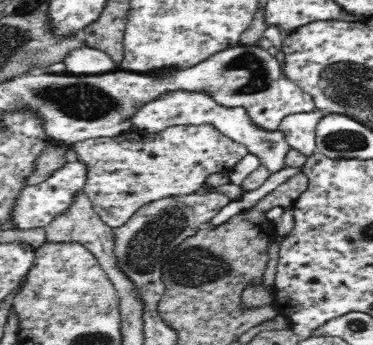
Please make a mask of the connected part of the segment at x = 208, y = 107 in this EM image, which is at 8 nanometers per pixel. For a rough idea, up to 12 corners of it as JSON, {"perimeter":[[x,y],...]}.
{"perimeter":[[175,90],[129,121],[151,133],[214,126],[245,145],[272,175],[292,147],[280,129],[256,126],[246,109],[226,109],[210,92]]}

